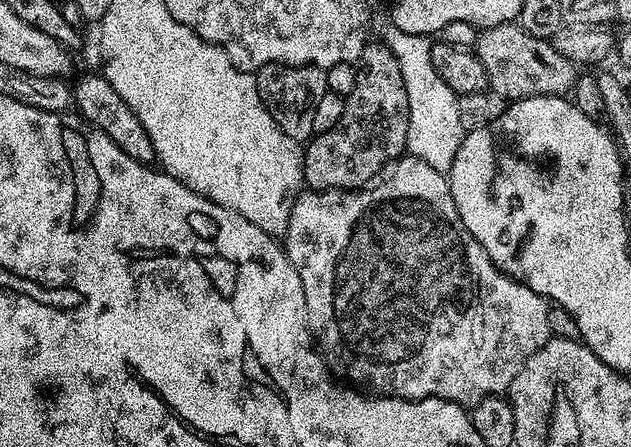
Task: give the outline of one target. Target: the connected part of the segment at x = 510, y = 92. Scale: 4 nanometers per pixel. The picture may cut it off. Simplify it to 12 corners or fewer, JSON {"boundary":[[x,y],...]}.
{"boundary":[[520,22],[482,30],[496,98],[572,100],[582,68]]}

